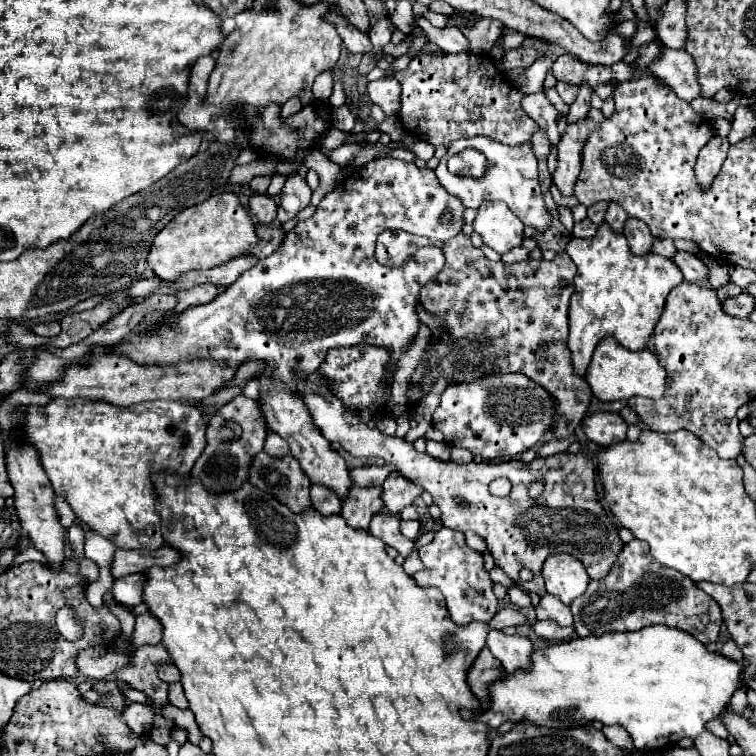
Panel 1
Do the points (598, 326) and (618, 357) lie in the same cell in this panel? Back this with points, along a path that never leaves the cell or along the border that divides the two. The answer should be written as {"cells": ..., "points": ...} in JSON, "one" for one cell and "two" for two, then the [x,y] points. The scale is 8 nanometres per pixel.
{"cells":"two","points":[[585,377],[597,344],[601,340],[606,339],[608,335],[615,337],[625,348],[634,349],[634,351],[646,349]]}

